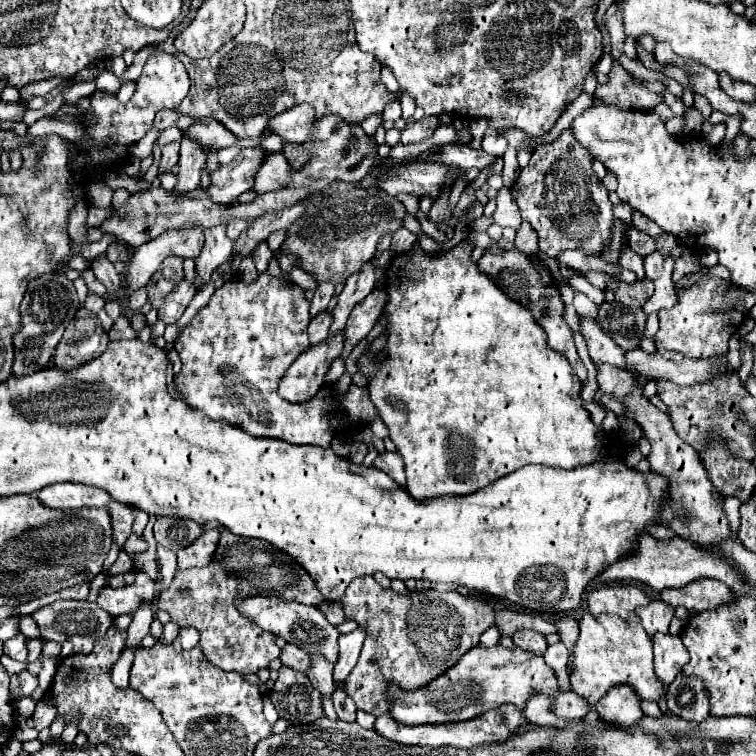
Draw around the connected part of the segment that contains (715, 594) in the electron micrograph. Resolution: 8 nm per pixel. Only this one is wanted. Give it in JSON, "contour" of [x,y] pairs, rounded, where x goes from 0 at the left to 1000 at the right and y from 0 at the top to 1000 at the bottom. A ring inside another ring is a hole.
{"contour":[[[938,765],[919,767],[903,778],[890,778],[890,780],[877,780],[872,791],[888,802],[906,802],[911,807],[927,810],[940,802],[951,799],[967,799],[972,796],[967,780],[956,775],[956,770],[946,770]]]}

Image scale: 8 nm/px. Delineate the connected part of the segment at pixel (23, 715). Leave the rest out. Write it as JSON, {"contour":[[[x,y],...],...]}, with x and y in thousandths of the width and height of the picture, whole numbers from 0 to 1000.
{"contour":[[[25,923],[20,929],[20,947],[28,952],[28,955],[36,955],[46,942],[46,929],[41,923]]]}

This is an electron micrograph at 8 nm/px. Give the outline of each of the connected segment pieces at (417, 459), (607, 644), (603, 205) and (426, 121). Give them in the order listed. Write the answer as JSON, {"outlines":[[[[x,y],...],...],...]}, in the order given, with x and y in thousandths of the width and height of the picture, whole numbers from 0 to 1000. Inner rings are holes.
{"outlines":[[[[610,320],[583,336],[565,336],[549,323],[544,331],[522,339],[509,357],[509,384],[512,384],[512,399],[507,407],[507,418],[512,421],[512,431],[507,437],[512,444],[509,471],[501,474],[501,468],[480,466],[472,476],[475,492],[483,500],[488,500],[485,516],[488,516],[491,532],[499,540],[501,553],[509,558],[515,569],[515,579],[522,585],[525,598],[533,606],[536,627],[538,627],[536,646],[552,661],[565,661],[583,653],[623,653],[700,614],[718,614],[718,616],[755,622],[771,614],[790,611],[798,603],[795,601],[798,587],[795,582],[787,579],[787,561],[782,558],[779,545],[771,540],[771,532],[766,524],[769,505],[758,495],[758,487],[753,484],[750,474],[745,474],[745,468],[724,458],[724,444],[718,434],[710,429],[710,423],[705,421],[705,415],[689,402],[671,394],[655,378],[655,373],[649,373],[649,368],[644,368],[644,362],[639,362],[631,354],[631,349],[623,344],[623,333],[626,333],[623,320]]],[[[774,810],[766,828],[769,839],[755,860],[758,884],[753,889],[753,899],[755,913],[774,923],[779,934],[787,934],[787,929],[813,905],[837,907],[848,926],[869,929],[872,921],[880,918],[880,907],[872,902],[864,886],[864,849],[848,825],[829,825],[813,812],[792,812],[787,817],[784,812]]],[[[747,172],[731,190],[708,196],[700,220],[687,228],[676,246],[689,288],[700,291],[724,331],[769,331],[776,339],[795,341],[808,323],[811,270],[782,217],[782,204],[755,183],[755,172]]],[[[562,153],[554,161],[541,164],[533,175],[530,175],[530,188],[533,190],[549,190],[549,188],[560,188],[565,185],[578,169],[578,156],[575,153]]]]}

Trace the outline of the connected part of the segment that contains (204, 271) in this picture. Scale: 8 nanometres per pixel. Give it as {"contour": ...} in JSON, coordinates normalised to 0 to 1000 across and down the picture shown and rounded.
{"contour":[[[287,299],[284,304],[274,304],[271,310],[271,325],[258,341],[261,368],[255,370],[255,378],[263,381],[279,370],[279,362],[306,341],[306,317],[298,312],[298,299]]]}

